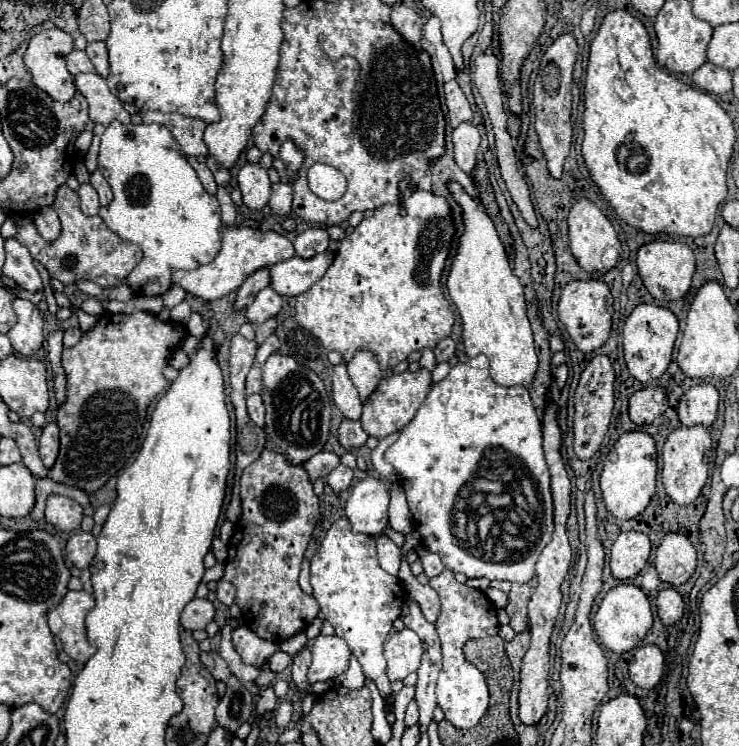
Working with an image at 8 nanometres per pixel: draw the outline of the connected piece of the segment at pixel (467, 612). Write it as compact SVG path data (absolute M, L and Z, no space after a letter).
M443 571L441 575L429 579L429 585L441 597L441 615L435 623L443 647L443 669L439 673L439 681L435 689L437 705L443 709L445 719L451 721L455 727L475 727L487 711L489 693L487 693L485 675L463 659L463 645L471 637L497 635L499 631L497 609L493 607L493 603L487 599L483 591L457 583L451 571Z

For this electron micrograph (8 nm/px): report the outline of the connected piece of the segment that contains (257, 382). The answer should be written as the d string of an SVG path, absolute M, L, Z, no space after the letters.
M253 365L247 375L247 395L259 393L259 391L261 391L261 367Z

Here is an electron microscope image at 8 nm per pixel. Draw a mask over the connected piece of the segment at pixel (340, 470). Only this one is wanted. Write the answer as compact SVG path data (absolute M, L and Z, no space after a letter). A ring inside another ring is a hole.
M337 465L329 475L327 475L327 485L335 491L335 493L341 493L345 491L349 485L351 485L351 479L353 479L353 471L345 465Z

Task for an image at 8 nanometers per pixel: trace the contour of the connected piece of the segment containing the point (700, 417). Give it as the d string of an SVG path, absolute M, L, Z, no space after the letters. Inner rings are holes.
M701 383L691 387L677 405L677 415L685 427L693 425L711 425L717 417L719 407L719 391L709 385Z

